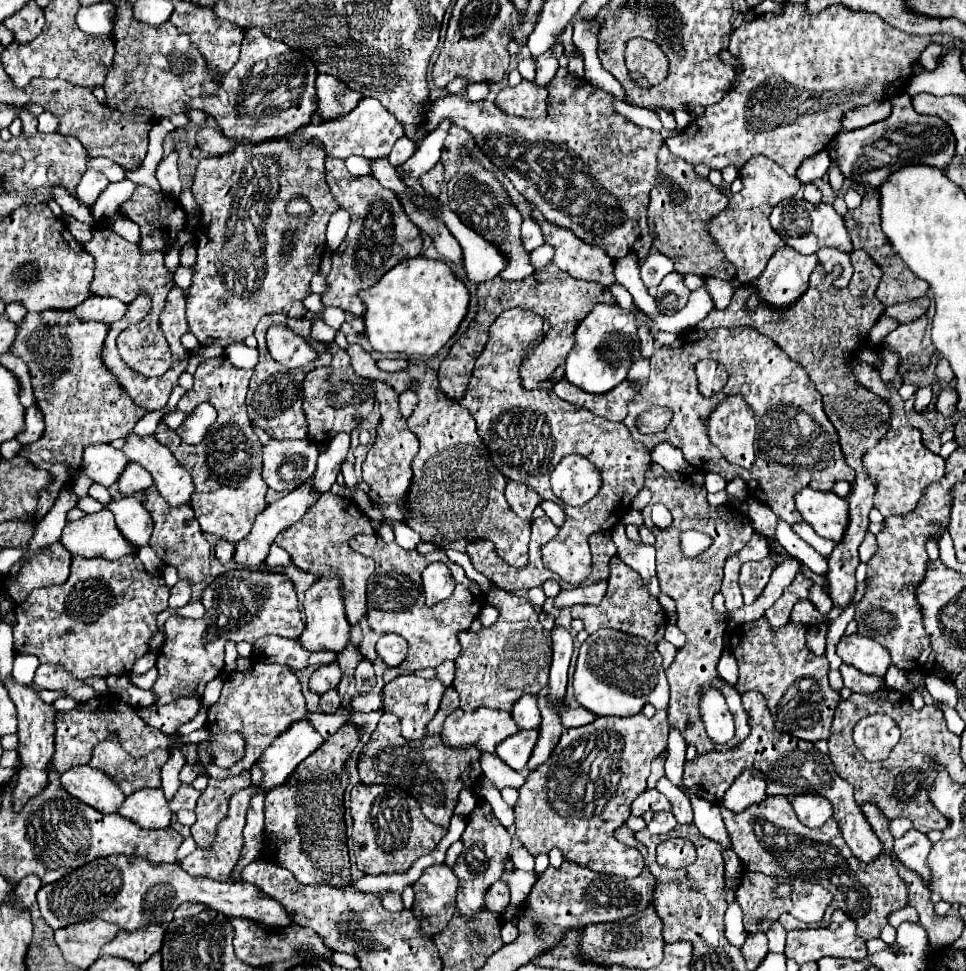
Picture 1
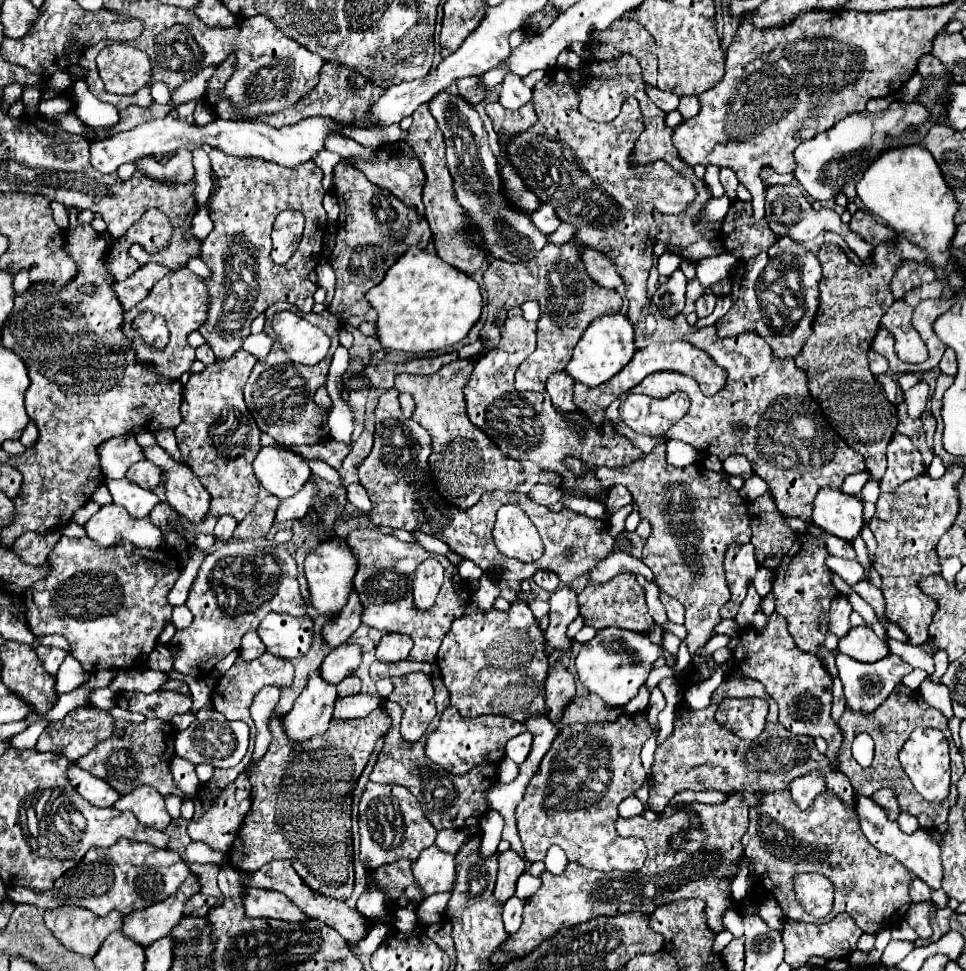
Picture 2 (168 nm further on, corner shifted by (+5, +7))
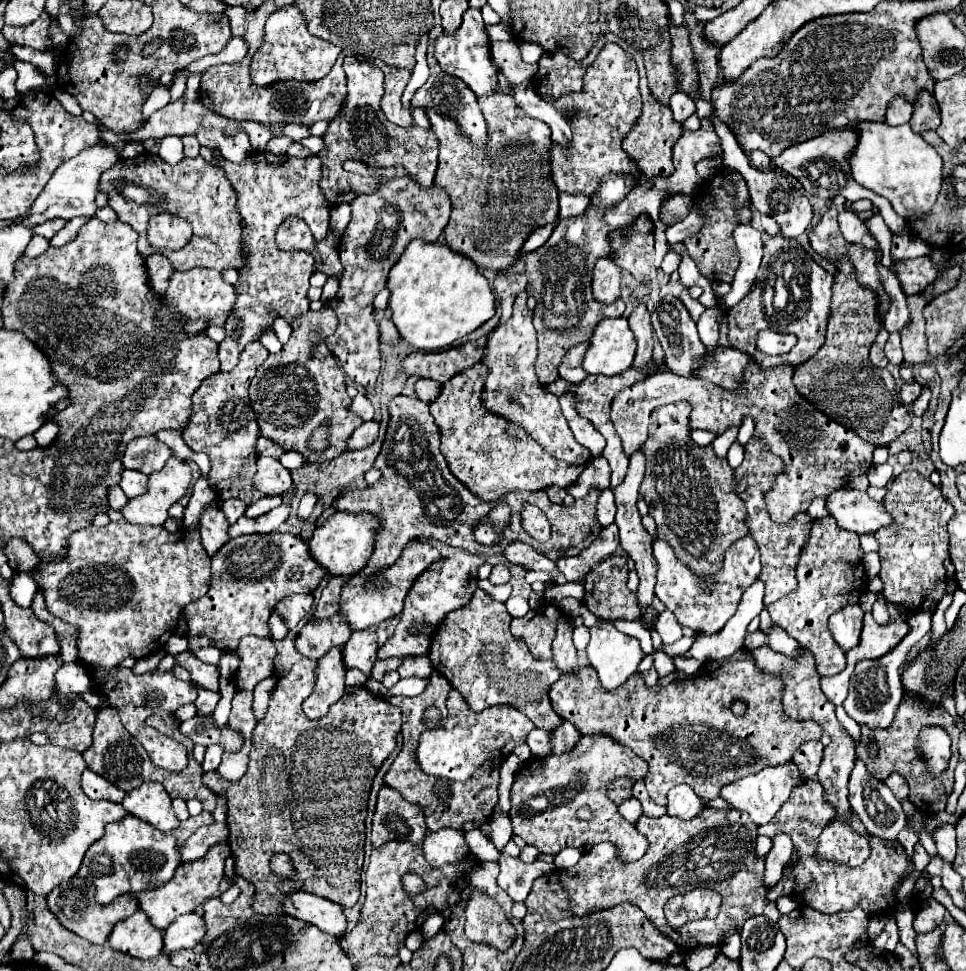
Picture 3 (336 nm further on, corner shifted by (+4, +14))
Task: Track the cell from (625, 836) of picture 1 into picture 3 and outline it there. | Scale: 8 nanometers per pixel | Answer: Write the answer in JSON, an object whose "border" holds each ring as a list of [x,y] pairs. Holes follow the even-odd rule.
{"border":[[[705,808],[691,820],[675,816],[641,816],[635,828],[651,842],[649,852],[641,860],[619,862],[611,844],[595,844],[581,856],[577,866],[559,872],[571,914],[587,916],[597,910],[613,908],[621,902],[631,902],[639,906],[665,936],[671,936],[673,942],[687,948],[723,942],[723,938],[739,932],[743,922],[755,914],[763,914],[775,922],[779,920],[781,914],[777,912],[775,902],[767,902],[765,898],[767,888],[763,888],[763,860],[755,856],[757,826],[741,810]],[[695,888],[711,888],[721,894],[723,902],[719,914],[715,919],[701,919],[694,925],[687,922],[679,934],[673,934],[665,922],[663,906],[675,894]]]}

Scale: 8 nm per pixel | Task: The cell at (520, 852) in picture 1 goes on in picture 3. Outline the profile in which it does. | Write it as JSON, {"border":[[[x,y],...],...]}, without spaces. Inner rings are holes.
{"border":[[[493,814],[491,816],[491,828],[493,828],[491,840],[493,840],[493,844],[497,848],[501,848],[503,844],[507,844],[511,840],[513,830],[511,830],[511,822],[509,822],[509,818],[505,814]]]}

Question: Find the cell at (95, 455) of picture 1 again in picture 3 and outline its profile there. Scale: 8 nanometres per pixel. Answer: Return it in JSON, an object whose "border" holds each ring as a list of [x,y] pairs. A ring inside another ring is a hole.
{"border":[[[143,436],[127,444],[121,462],[125,468],[151,474],[161,470],[169,458],[171,450],[163,442],[159,442],[155,436]]]}

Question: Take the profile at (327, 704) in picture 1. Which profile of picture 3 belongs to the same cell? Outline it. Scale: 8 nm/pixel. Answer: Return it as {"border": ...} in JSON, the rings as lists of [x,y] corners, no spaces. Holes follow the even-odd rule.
{"border":[[[335,648],[319,658],[315,674],[315,688],[311,696],[303,702],[303,712],[309,720],[319,720],[327,716],[331,704],[335,704],[345,692],[345,666],[341,660],[341,648]]]}

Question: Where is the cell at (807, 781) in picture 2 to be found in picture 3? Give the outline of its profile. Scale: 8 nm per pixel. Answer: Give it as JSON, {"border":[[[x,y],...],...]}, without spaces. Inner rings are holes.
{"border":[[[807,742],[797,752],[793,762],[797,764],[803,778],[815,778],[819,770],[819,762],[823,758],[823,744],[821,742]]]}

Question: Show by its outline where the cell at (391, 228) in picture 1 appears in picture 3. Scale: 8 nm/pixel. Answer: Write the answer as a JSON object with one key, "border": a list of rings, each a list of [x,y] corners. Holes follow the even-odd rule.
{"border":[[[347,160],[345,170],[361,176],[377,176],[381,182],[373,194],[359,194],[351,202],[351,222],[339,244],[339,258],[343,264],[341,288],[337,296],[329,302],[329,306],[337,312],[339,326],[333,336],[325,338],[325,344],[339,360],[349,380],[365,388],[373,388],[381,366],[379,330],[373,316],[373,300],[379,290],[385,288],[391,266],[401,258],[403,250],[413,238],[437,242],[449,222],[451,202],[447,194],[443,194],[443,190],[439,190],[437,186],[421,190],[415,182],[407,178],[405,170],[397,166],[383,168],[381,172],[367,166],[365,162]]]}

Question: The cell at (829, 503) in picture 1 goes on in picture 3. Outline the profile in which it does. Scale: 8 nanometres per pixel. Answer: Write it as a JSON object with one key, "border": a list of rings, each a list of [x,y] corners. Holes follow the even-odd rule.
{"border":[[[837,488],[827,496],[827,510],[837,520],[837,526],[857,534],[873,534],[881,526],[891,524],[881,502],[875,502],[867,492],[853,488]]]}

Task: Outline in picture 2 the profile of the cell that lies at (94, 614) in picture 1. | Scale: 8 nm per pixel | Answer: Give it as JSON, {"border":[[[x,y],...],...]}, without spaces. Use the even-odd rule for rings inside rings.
{"border":[[[60,537],[56,547],[50,551],[46,563],[50,563],[50,571],[48,575],[34,583],[28,593],[26,593],[26,601],[28,601],[28,625],[32,629],[32,633],[36,637],[44,637],[44,635],[62,635],[68,643],[70,643],[70,653],[72,657],[88,671],[88,673],[96,673],[100,669],[134,669],[134,667],[144,667],[146,665],[146,657],[148,653],[154,651],[154,645],[158,641],[158,635],[162,633],[162,629],[166,627],[166,623],[170,621],[172,615],[172,605],[168,603],[168,593],[174,587],[176,579],[180,577],[180,563],[176,557],[170,557],[166,551],[162,549],[138,549],[134,547],[130,541],[118,541],[118,545],[110,545],[110,547],[102,547],[94,541],[90,541],[88,537],[82,539],[72,539],[72,537]]]}

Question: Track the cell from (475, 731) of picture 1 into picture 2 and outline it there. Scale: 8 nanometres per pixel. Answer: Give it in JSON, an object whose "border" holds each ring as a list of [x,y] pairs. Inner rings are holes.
{"border":[[[448,707],[442,713],[440,727],[428,735],[426,741],[426,757],[454,775],[466,775],[470,769],[480,765],[482,761],[502,761],[506,741],[524,733],[524,723],[518,723],[510,717],[502,715],[482,715],[476,719],[464,719],[454,707]]]}

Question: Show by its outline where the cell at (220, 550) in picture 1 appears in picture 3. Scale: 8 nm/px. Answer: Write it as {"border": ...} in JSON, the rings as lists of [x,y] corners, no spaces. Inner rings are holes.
{"border":[[[229,498],[229,500],[225,500],[223,502],[223,514],[225,514],[225,518],[227,518],[227,522],[229,524],[235,524],[243,514],[245,514],[245,504],[243,502],[239,502],[237,498]]]}

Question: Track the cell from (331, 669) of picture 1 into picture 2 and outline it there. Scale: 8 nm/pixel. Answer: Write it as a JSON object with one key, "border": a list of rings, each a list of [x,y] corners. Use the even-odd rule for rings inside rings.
{"border":[[[346,643],[330,651],[320,667],[320,673],[330,683],[340,683],[344,677],[352,675],[362,663],[362,647],[356,643]]]}

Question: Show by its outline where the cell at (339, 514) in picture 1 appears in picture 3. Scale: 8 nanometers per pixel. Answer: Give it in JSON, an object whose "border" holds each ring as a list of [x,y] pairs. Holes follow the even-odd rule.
{"border":[[[337,612],[331,618],[307,622],[301,628],[295,646],[305,658],[317,660],[323,654],[327,654],[331,648],[345,646],[345,642],[349,640],[351,632],[353,630],[351,630],[347,618],[341,612]]]}

